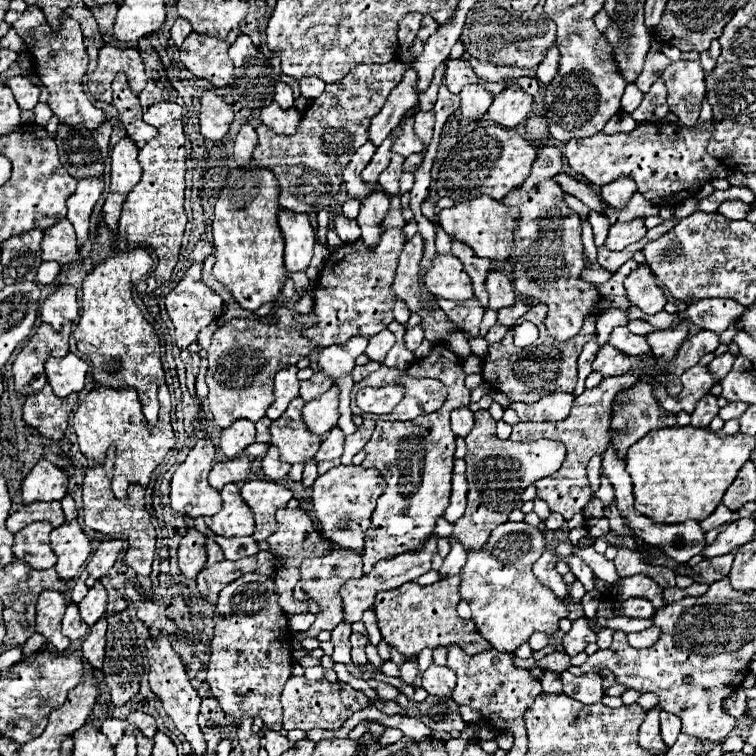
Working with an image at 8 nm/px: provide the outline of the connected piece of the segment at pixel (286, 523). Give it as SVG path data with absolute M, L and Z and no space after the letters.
M279 509L275 513L277 519L277 531L271 533L267 537L269 549L275 555L275 585L277 585L277 593L279 593L279 605L287 615L293 613L307 613L307 601L297 601L293 597L293 587L295 587L295 575L297 575L297 567L301 565L301 561L305 557L323 557L331 551L333 545L325 543L323 537L317 533L317 529L313 527L309 515L303 509Z

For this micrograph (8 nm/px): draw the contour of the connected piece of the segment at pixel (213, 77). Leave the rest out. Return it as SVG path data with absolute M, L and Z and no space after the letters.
M231 31L225 41L191 33L181 45L181 63L195 75L207 79L213 87L233 83L233 63L227 57L229 45L235 41L237 31Z

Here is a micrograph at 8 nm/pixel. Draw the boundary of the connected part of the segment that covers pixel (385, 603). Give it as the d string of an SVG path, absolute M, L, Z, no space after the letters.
M443 577L433 585L417 585L413 581L403 583L401 587L379 591L375 595L375 613L377 625L383 635L383 641L389 647L395 647L405 657L415 657L425 647L439 647L439 645L459 645L467 655L477 655L489 651L491 645L477 633L471 619L461 619L455 615L455 605L459 603L459 583L461 577Z

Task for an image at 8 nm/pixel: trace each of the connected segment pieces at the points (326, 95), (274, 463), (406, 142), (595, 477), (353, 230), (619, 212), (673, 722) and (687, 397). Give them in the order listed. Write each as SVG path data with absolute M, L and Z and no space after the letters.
M393 59L389 63L357 65L341 81L325 85L325 91L305 109L295 135L277 135L263 123L257 127L259 143L253 159L259 167L269 169L279 181L279 205L299 213L317 213L331 205L333 195L343 183L343 169L349 157L367 141L369 123L375 117L391 89L401 81L405 63Z
M271 445L265 459L263 459L263 471L265 475L271 479L271 481L279 481L279 479L285 479L289 475L289 469L291 465L285 465L279 461L277 457L277 449Z
M407 113L401 123L391 131L393 137L393 151L401 153L403 157L409 157L413 153L421 151L421 141L413 133L413 113Z
M593 457L589 463L587 463L587 475L589 475L589 483L591 483L591 489L597 491L599 489L599 479L601 479L601 457Z
M337 215L337 217L335 217L333 229L335 229L335 233L341 237L343 243L351 243L351 241L355 241L355 239L361 235L357 221L355 221L355 219L347 219L345 215Z
M635 191L625 207L621 207L621 209L605 209L603 213L609 217L609 223L613 225L613 223L619 223L619 221L631 221L631 217L659 215L659 207L655 207L639 191Z
M661 711L661 737L671 747L677 741L677 735L681 733L681 719L677 715L669 715Z
M695 365L691 369L687 369L683 375L681 375L681 393L679 395L669 395L667 393L667 387L663 383L653 383L653 395L655 399L661 403L663 409L671 411L671 413L679 413L679 411L685 411L685 413L693 413L697 401L709 393L709 389L713 387L713 383L717 383L717 379L711 377L711 373L707 371L707 367L703 365Z

